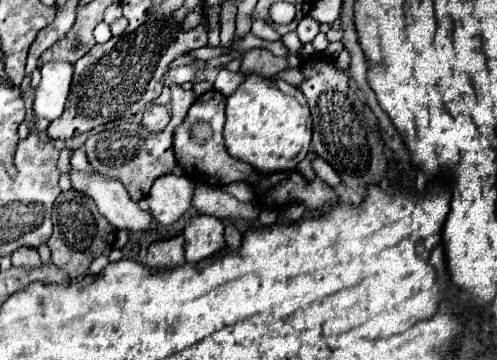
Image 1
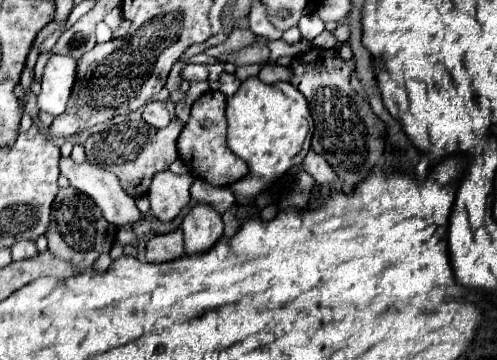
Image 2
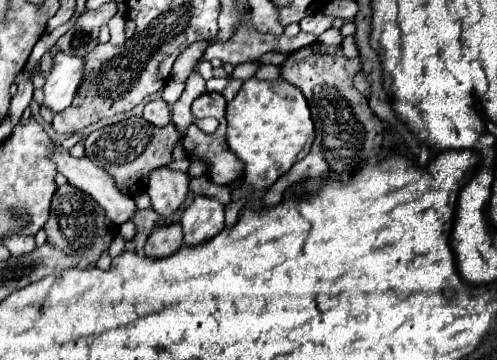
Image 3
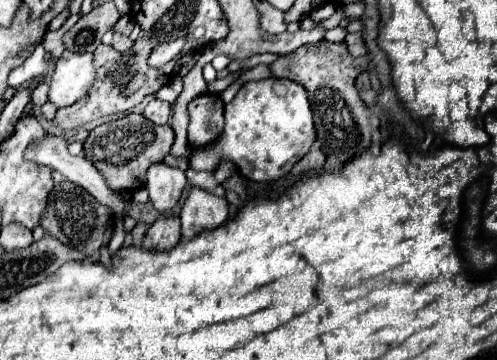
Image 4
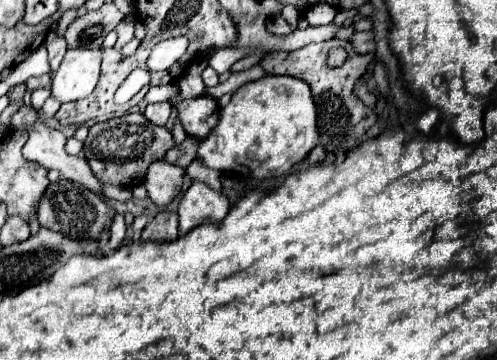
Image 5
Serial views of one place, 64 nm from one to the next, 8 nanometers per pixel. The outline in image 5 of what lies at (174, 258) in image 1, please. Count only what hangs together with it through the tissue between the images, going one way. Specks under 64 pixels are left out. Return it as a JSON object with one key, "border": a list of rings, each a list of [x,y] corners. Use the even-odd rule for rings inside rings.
{"border":[[[160,212],[144,230],[142,240],[166,242],[178,238],[178,214],[176,212]]]}

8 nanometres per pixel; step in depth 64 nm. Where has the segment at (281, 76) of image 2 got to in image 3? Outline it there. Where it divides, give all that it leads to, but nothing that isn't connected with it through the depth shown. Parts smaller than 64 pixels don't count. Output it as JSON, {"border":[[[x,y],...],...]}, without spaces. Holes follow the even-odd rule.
{"border":[[[260,66],[254,74],[254,78],[258,78],[258,80],[276,80],[278,76],[280,76],[278,66]]]}

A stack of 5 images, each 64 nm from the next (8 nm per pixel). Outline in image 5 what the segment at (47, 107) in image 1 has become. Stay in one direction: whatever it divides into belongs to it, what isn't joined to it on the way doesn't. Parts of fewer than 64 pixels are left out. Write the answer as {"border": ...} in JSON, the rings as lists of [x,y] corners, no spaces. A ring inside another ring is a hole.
{"border":[[[100,48],[68,50],[60,68],[52,74],[52,96],[60,102],[88,96],[98,82],[100,58]]]}

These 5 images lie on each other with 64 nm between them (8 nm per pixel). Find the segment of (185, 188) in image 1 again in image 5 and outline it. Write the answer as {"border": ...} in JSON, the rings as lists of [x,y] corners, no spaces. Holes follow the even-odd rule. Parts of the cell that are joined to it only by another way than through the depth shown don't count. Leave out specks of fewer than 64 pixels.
{"border":[[[158,160],[148,168],[148,174],[144,178],[144,186],[148,190],[150,200],[156,206],[170,204],[182,186],[184,170],[178,164],[170,164],[166,160]]]}

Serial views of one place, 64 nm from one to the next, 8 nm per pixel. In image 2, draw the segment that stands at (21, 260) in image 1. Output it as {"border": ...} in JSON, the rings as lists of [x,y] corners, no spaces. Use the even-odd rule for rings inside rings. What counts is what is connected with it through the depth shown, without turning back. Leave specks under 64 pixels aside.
{"border":[[[18,240],[18,244],[12,244],[12,260],[24,260],[28,256],[36,256],[36,244],[32,240]]]}

